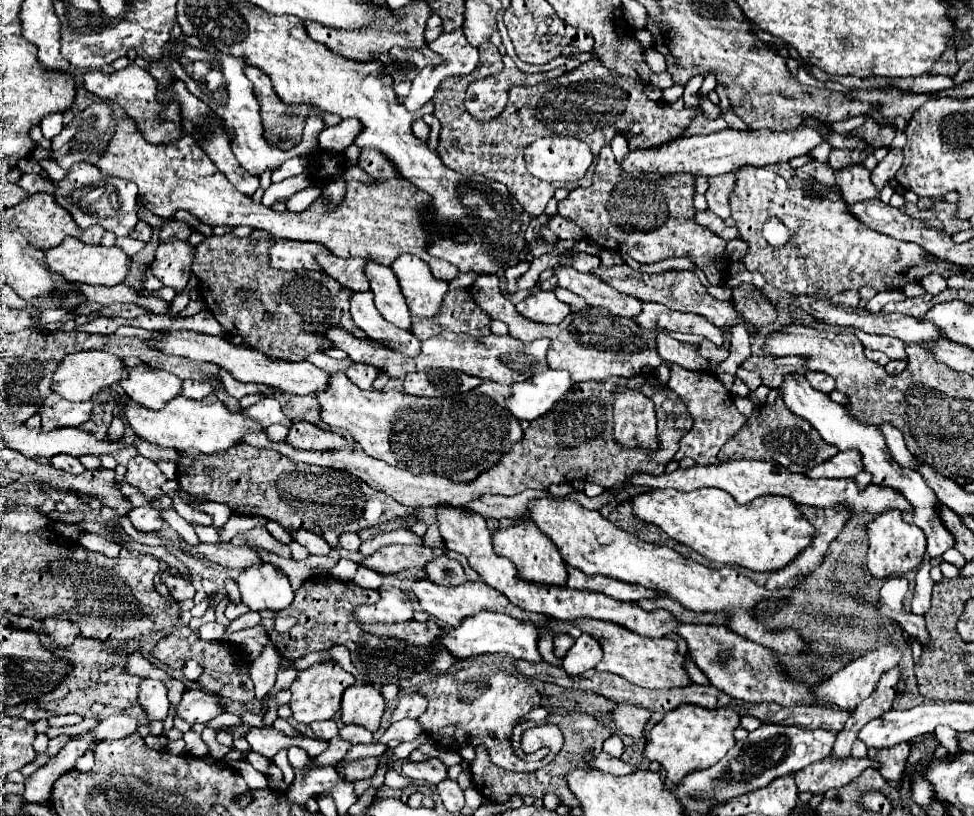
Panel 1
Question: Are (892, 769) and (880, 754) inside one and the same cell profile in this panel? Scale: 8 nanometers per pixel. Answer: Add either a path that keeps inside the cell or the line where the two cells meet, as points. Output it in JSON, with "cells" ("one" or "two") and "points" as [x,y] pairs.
{"cells":"one","points":[[889,760]]}

